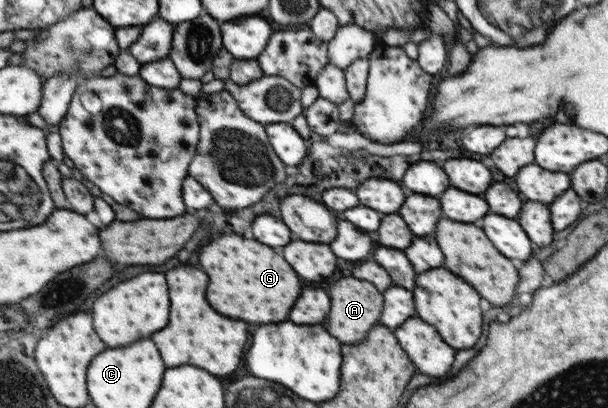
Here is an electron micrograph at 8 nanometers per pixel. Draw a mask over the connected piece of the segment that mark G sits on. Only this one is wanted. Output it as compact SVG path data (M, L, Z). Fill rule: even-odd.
M238 234L220 236L216 242L202 248L200 266L210 276L206 292L210 306L228 318L238 318L252 324L288 320L288 312L302 290L300 278L280 254L266 244L246 240Z

